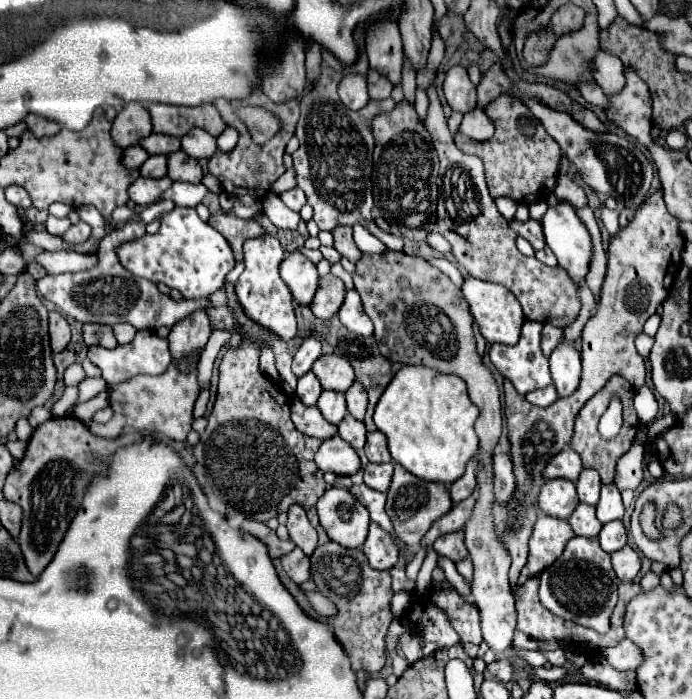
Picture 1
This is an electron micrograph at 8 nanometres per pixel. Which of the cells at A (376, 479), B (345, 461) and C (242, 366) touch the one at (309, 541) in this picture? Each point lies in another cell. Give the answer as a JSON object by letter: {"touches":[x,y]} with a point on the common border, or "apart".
{"A":"apart","B":"apart","C":{"touches":[305,512]}}

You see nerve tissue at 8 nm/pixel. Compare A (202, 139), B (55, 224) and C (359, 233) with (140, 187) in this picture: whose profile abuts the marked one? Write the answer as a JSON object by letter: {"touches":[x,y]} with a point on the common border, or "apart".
{"A":"apart","B":"apart","C":"apart"}

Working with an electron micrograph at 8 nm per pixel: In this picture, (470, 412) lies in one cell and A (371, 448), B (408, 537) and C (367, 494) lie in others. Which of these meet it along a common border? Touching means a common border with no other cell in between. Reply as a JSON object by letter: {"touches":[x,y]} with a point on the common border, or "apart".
{"A":{"touches":[386,443]},"B":{"touches":[419,476]},"C":"apart"}

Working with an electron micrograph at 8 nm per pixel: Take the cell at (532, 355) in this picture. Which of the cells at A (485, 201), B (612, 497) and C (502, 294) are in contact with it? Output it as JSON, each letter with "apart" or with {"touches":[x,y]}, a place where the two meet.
{"A":{"touches":[534,320]},"B":"apart","C":{"touches":[516,342]}}

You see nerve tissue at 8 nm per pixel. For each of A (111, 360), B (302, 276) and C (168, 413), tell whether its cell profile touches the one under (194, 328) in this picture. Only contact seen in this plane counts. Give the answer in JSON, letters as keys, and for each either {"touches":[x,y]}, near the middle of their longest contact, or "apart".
{"A":{"touches":[169,351]},"B":"apart","C":{"touches":[180,368]}}

